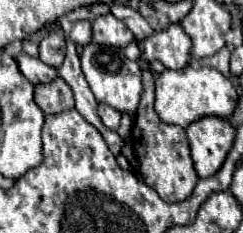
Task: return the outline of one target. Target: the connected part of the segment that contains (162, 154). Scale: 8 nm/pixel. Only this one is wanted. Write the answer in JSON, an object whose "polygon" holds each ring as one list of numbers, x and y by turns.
{"polygon":[[143,67,143,75,141,75,143,93,141,93,137,113,135,113,135,123,131,129,131,141,133,141,133,149,137,155,139,167,141,167,143,181,151,189,155,189,163,201,177,203,177,201,185,201,193,193,199,177,193,169,185,129,161,123,161,119,153,111,153,79,155,79,155,75,147,67]]}

